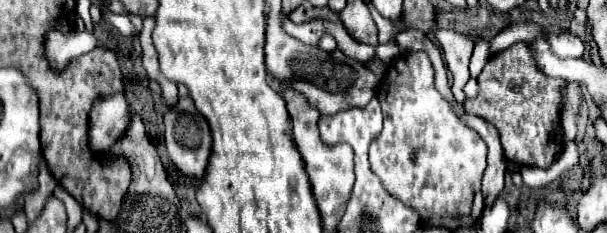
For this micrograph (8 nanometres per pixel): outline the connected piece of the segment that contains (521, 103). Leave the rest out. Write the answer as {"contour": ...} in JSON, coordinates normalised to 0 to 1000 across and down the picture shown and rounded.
{"contour":[[[857,180],[837,215],[811,240],[787,326],[787,412],[764,438],[764,472],[814,532],[824,567],[830,661],[840,695],[860,712],[903,721],[926,644],[926,549],[923,618],[916,567],[923,541],[923,378],[929,343],[903,335],[883,300],[883,258],[870,189]]]}

